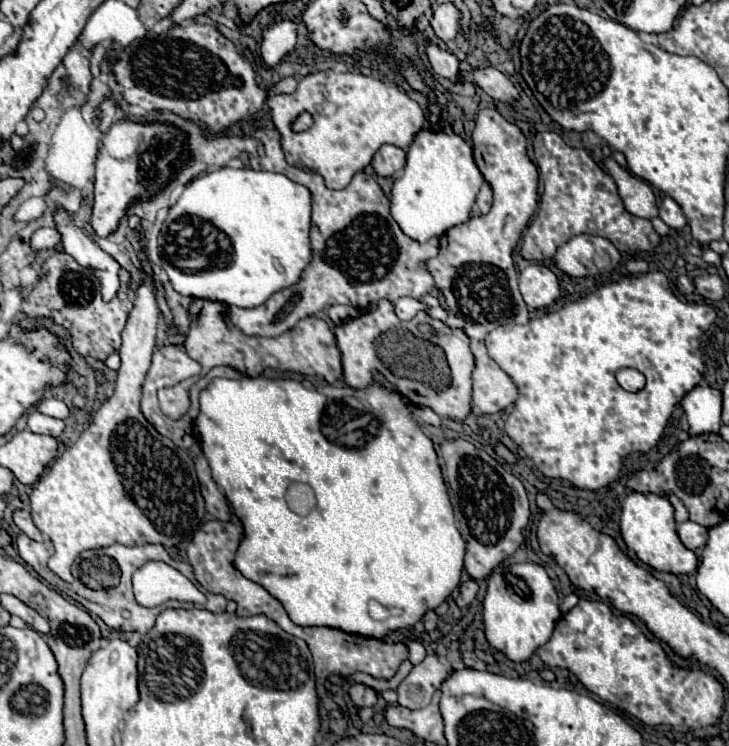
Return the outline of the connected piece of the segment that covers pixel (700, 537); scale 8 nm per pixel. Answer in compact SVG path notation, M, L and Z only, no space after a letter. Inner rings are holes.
M685 521L685 523L679 523L677 525L677 533L679 533L679 539L681 543L687 547L687 549L699 549L707 543L707 529L693 523L693 521Z

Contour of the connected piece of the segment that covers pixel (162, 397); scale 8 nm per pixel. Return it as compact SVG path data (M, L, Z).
M165 387L159 391L159 401L161 401L161 409L167 417L177 419L183 417L187 413L187 393L171 393L171 387Z

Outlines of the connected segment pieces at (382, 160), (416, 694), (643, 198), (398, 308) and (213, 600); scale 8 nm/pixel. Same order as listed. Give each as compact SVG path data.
M383 145L375 153L371 165L373 165L377 175L391 177L405 167L405 151L401 147L395 147L395 145Z
M435 655L425 657L421 663L413 665L409 675L399 683L399 703L407 709L419 709L429 705L435 689L441 687L443 679L449 677L451 671L453 669L449 665L443 665Z
M605 159L605 169L617 181L619 193L621 193L629 213L633 213L637 217L645 217L645 219L657 217L657 201L655 201L653 189L643 179L621 169L615 163L615 159Z
M401 297L401 299L395 301L393 305L395 305L395 313L397 313L401 319L405 319L405 321L411 319L413 313L424 311L428 308L428 306L421 303L421 301L417 301L417 299L413 299L413 297Z
M203 591L207 595L207 603L205 603L205 609L207 611L213 611L213 613L219 613L219 611L225 611L227 607L227 599L221 597L221 595L213 595L209 591Z

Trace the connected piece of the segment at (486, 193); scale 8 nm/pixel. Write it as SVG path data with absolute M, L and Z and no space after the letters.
M483 183L481 191L477 195L477 205L479 205L481 213L487 213L491 209L491 199L493 199L493 191L491 191L491 187L487 183Z

